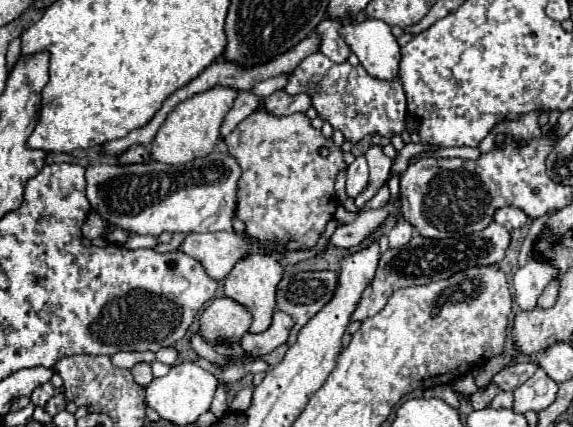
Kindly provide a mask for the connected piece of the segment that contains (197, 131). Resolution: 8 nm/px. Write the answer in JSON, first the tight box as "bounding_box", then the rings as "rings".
{"bounding_box":[150,86,236,164],"rings":[[[214,86],[214,90],[206,90],[206,94],[196,94],[194,98],[188,98],[186,102],[180,102],[176,110],[168,114],[164,124],[160,126],[154,142],[150,144],[150,156],[156,162],[164,164],[186,164],[196,158],[204,158],[214,150],[214,144],[220,138],[220,126],[228,110],[232,108],[236,100],[236,90]]]}

